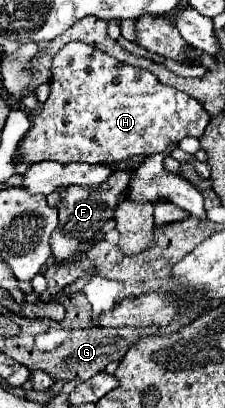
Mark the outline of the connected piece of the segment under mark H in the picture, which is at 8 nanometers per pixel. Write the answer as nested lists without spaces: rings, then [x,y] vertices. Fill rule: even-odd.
[[[72,41],[64,45],[52,59],[52,79],[50,95],[42,105],[40,113],[32,117],[30,131],[18,147],[18,159],[22,163],[34,165],[40,161],[58,163],[118,163],[132,155],[154,155],[168,153],[170,145],[178,143],[182,137],[200,137],[208,123],[208,113],[200,101],[194,97],[162,85],[150,71],[130,67],[118,59],[102,53],[100,49],[86,45],[82,41]]]

